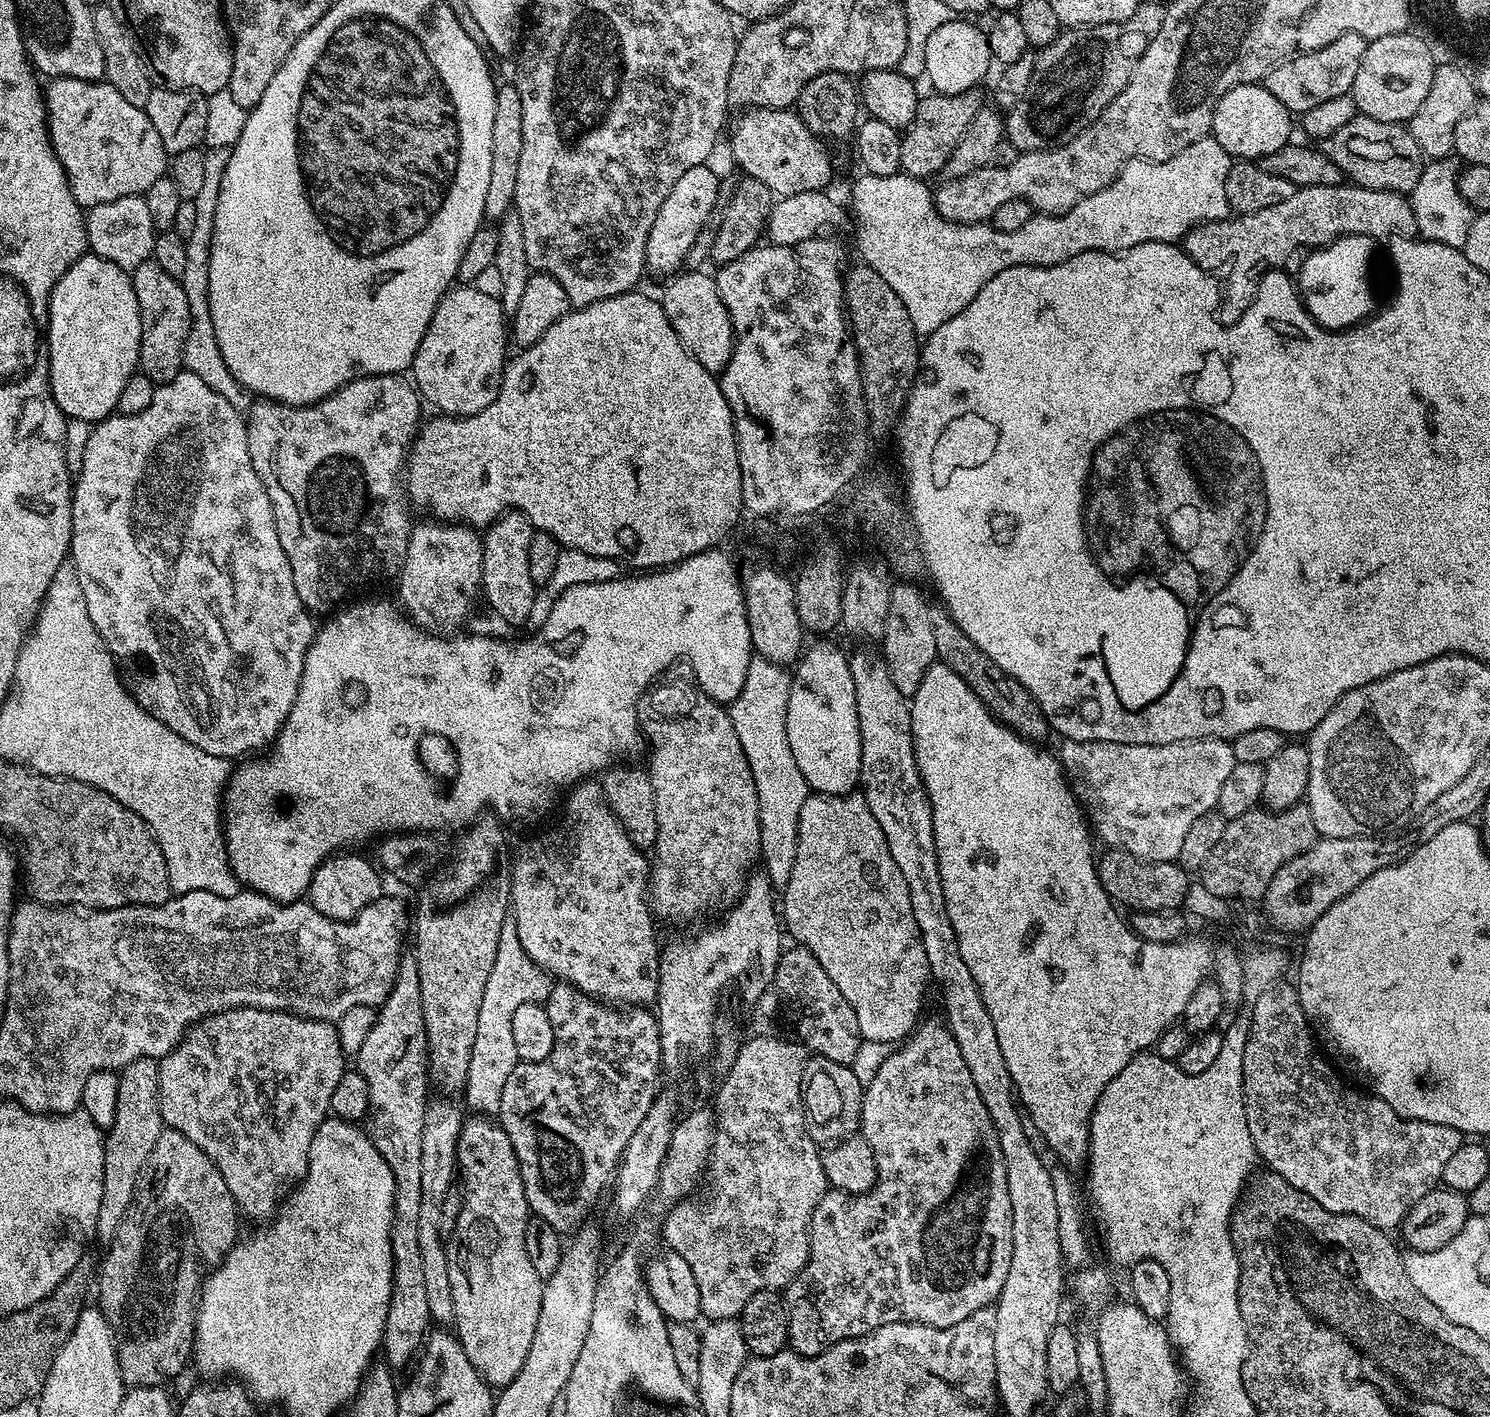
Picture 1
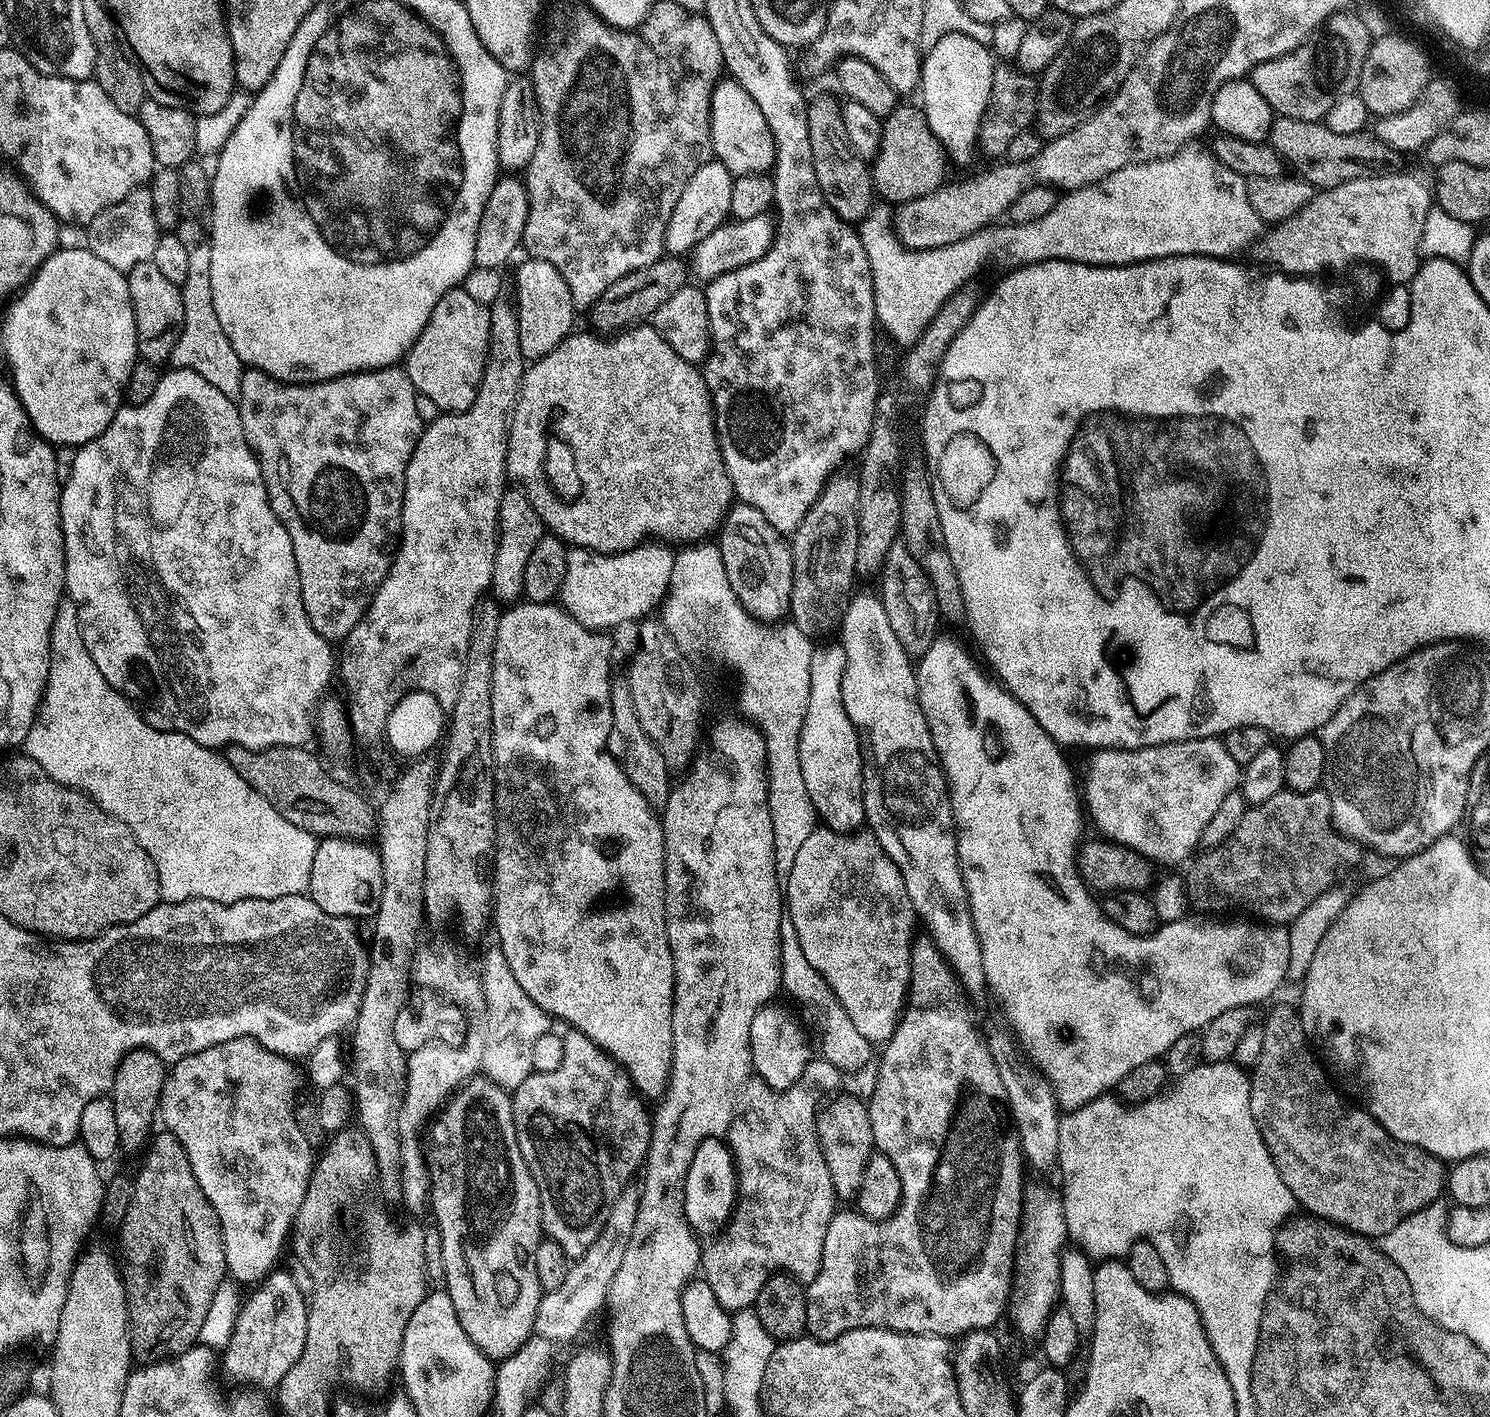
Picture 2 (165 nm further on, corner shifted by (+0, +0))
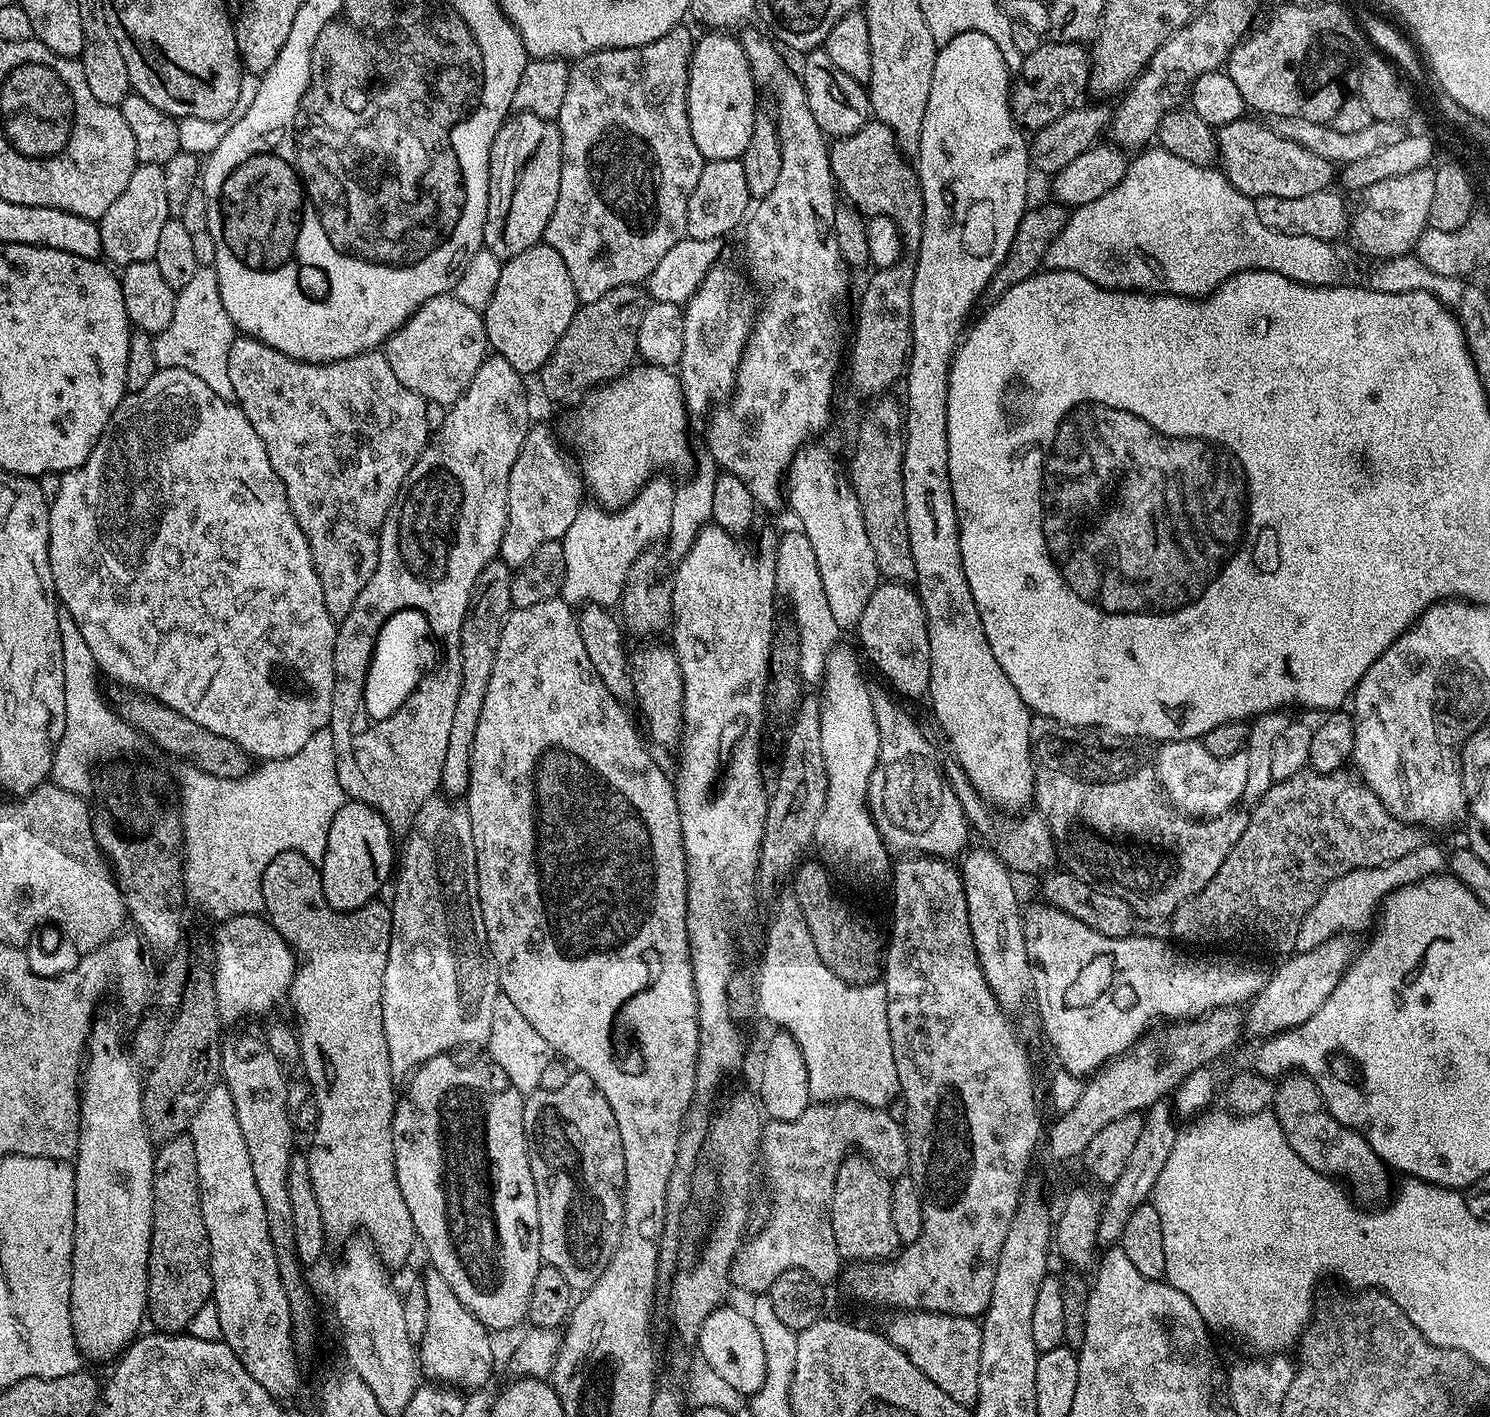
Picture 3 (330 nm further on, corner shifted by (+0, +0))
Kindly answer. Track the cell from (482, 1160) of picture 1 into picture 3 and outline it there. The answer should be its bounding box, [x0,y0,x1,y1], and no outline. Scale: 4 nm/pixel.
[392,1055,542,1333]

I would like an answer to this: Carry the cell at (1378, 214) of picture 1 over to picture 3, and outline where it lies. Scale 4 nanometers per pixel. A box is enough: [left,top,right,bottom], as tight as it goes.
[1350,166,1436,261]

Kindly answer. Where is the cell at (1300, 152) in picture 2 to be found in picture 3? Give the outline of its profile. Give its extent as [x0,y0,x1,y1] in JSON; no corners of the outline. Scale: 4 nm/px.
[1216,118,1338,198]

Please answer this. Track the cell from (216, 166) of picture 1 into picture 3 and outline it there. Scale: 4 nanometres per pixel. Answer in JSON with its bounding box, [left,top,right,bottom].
[154,267,238,401]

